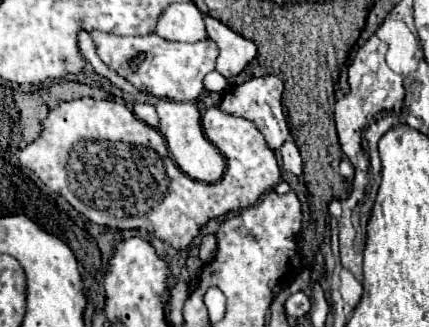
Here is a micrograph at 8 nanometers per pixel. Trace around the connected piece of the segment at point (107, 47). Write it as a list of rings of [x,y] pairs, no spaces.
[[[91,30],[89,34],[93,38],[95,50],[103,60],[103,64],[107,64],[119,76],[123,76],[137,90],[173,102],[199,100],[201,94],[205,92],[203,80],[209,72],[215,70],[215,60],[219,56],[217,44],[209,38],[193,44],[185,44],[185,42],[163,40],[155,32],[147,36],[115,36],[115,34]]]

